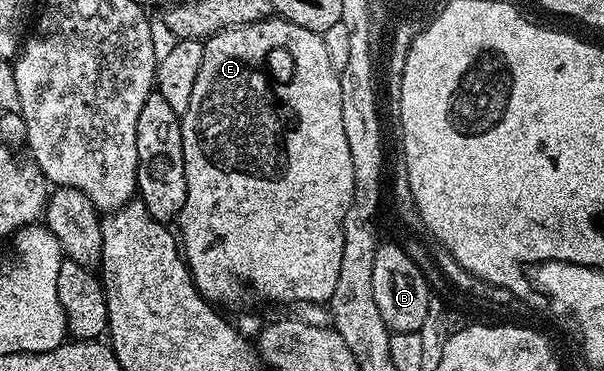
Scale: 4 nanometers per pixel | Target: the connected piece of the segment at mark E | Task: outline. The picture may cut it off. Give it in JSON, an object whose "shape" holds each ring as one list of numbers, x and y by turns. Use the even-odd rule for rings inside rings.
{"shape":[[270,18,217,32,204,41,204,45,203,66,199,66,199,78,195,78,195,90,191,90,191,106,187,106,185,115,181,117,187,198,175,224,181,227,179,244,189,273,201,295,210,302,231,299,237,288,237,280,242,280,259,295,278,300,281,304,296,305,300,302,324,305,332,301,335,294,339,265,343,262,343,222,355,194,355,166,351,166,351,146,347,146,347,133,343,130,341,78,331,66,331,58,327,58,324,35,295,26,295,22,290,20]]}

